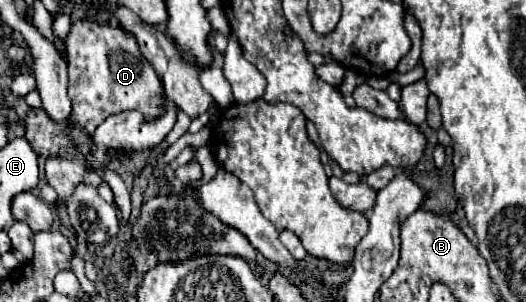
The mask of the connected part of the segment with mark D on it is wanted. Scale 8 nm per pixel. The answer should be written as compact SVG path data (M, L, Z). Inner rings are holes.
M85 17L71 23L71 31L63 41L69 65L69 99L73 103L69 119L73 125L79 125L77 129L91 135L109 115L131 109L141 111L145 119L165 115L161 107L165 107L167 97L161 77L145 57L141 61L141 49L129 31L121 31L121 27L109 27L109 23L99 23Z

